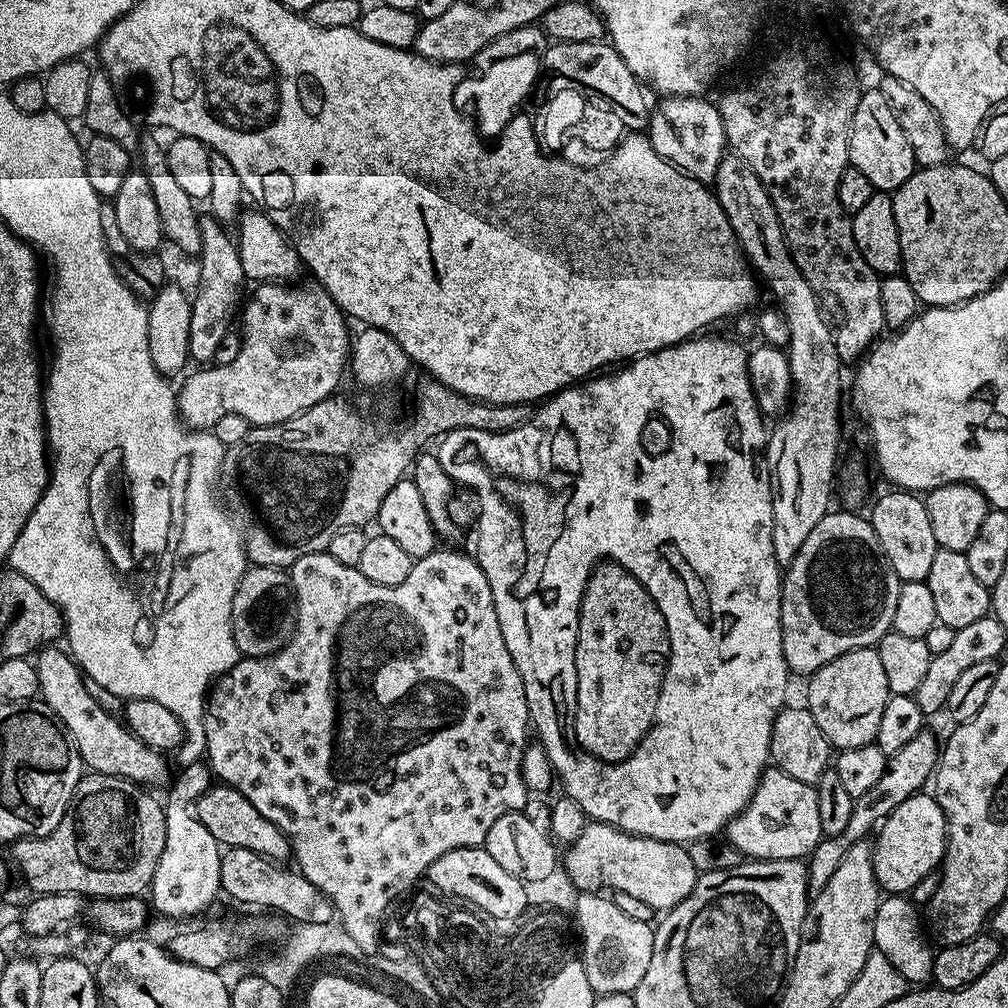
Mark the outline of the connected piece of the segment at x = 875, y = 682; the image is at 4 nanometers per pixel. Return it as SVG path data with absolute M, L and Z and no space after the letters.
M875 647L855 648L826 662L826 666L812 673L807 684L806 707L833 749L857 748L875 741L878 722L890 695L882 658L878 658Z

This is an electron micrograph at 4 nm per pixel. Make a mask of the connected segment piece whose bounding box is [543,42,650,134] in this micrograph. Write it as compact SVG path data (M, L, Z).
M549 43L544 52L543 67L548 70L550 68L566 79L578 83L586 91L593 92L617 116L615 119L621 125L624 123L628 127L627 131L629 133L640 134L647 129L650 103L648 104L647 98L644 97L645 89L642 87L641 81L637 80L636 75L630 70L630 66L626 66L626 62L618 55L611 43Z

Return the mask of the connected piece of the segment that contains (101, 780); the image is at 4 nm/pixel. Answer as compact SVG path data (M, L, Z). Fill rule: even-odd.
M93 771L81 775L68 808L62 814L62 822L58 822L50 834L15 841L10 848L11 863L20 867L25 882L36 894L77 892L85 898L119 898L147 893L158 858L162 858L162 846L166 846L164 804L148 792L151 791L120 776Z

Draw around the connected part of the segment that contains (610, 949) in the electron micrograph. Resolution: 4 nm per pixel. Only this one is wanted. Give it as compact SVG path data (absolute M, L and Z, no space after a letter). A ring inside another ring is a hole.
M580 892L576 898L574 920L582 941L586 978L590 978L593 993L605 996L636 991L638 982L650 966L650 954L654 950L654 928L649 921L630 918L618 910L615 899L604 894Z

